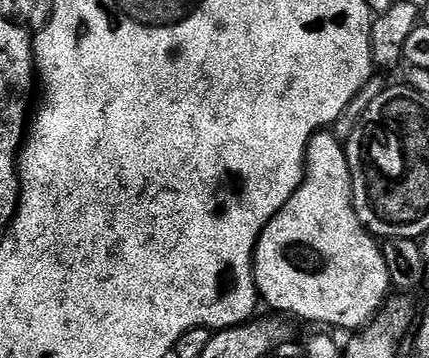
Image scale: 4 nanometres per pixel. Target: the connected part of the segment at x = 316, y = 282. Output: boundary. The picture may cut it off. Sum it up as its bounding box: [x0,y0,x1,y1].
[253,131,391,331]

